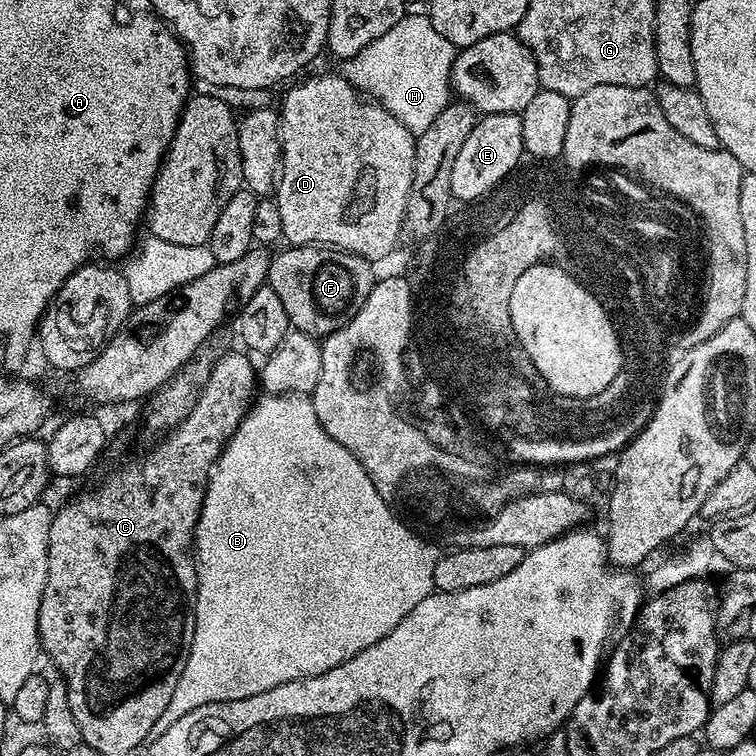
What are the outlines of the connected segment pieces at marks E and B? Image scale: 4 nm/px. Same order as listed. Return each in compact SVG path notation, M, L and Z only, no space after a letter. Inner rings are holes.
M515 112L484 114L476 121L466 137L450 175L452 195L460 200L463 196L476 196L493 191L516 172L516 163L525 155L522 142L522 122Z
M264 394L249 408L244 420L237 426L235 434L220 449L220 456L208 471L208 486L204 489L204 502L200 506L200 517L196 523L194 537L194 559L196 562L196 621L192 645L186 658L186 666L178 678L178 686L174 686L174 695L166 710L162 710L162 718L150 726L148 740L162 738L178 718L190 714L198 706L206 706L214 702L230 702L250 698L254 694L262 694L274 686L282 686L282 682L305 680L311 676L324 674L338 666L343 660L349 660L366 646L372 646L422 598L426 598L434 590L434 566L438 549L428 540L423 540L416 532L411 532L398 517L392 513L393 505L378 490L374 490L374 482L370 482L370 474L362 470L362 462L342 446L342 442L334 442L326 430L318 422L318 414L314 414L311 399L304 394Z

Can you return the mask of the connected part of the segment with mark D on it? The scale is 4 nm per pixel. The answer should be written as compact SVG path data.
M336 74L336 76L307 76L300 78L305 78L305 80L297 79L291 85L293 88L285 94L284 101L278 104L278 115L280 117L280 174L274 189L274 199L282 217L284 240L292 246L318 244L338 248L342 252L352 252L354 255L367 260L380 262L380 259L393 255L393 252L388 248L388 244L398 246L402 240L406 202L410 196L411 182L414 178L416 136L410 130L406 130L406 126L402 126L402 122L398 122L398 118L394 118L394 114L390 114L382 105L365 96L342 74Z

